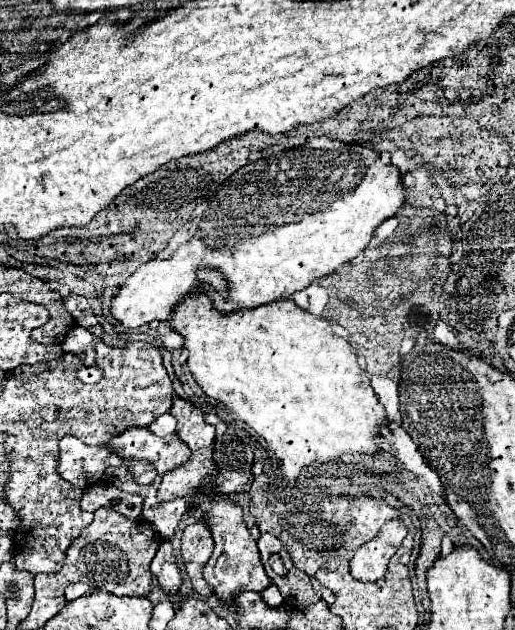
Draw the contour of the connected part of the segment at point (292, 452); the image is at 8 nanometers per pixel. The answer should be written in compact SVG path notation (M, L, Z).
M199 295L187 297L187 301L175 307L171 325L185 339L189 351L187 365L195 381L211 399L225 403L267 441L283 467L283 481L287 481L287 485L307 483L313 475L313 465L361 461L365 455L375 457L375 453L379 453L377 439L383 427L389 427L389 419L371 387L367 371L359 365L353 345L349 345L345 337L339 337L325 317L303 311L293 299L221 313L213 309L209 297Z

